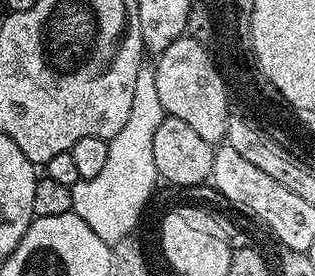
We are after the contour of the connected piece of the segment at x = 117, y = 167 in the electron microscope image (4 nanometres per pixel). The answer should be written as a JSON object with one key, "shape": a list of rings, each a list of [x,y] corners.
{"shape":[[[142,63],[139,74],[135,78],[135,98],[131,98],[131,114],[127,114],[127,122],[123,122],[123,130],[115,134],[109,141],[107,162],[103,171],[95,174],[90,180],[78,180],[73,185],[73,213],[103,242],[109,245],[119,242],[124,236],[133,236],[133,227],[141,220],[141,211],[145,203],[153,196],[153,187],[159,184],[157,167],[155,166],[155,130],[159,122],[163,122],[166,112],[159,102],[158,87],[155,86],[156,74],[154,65]]]}

